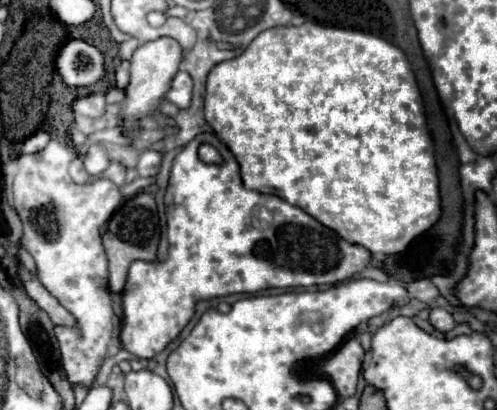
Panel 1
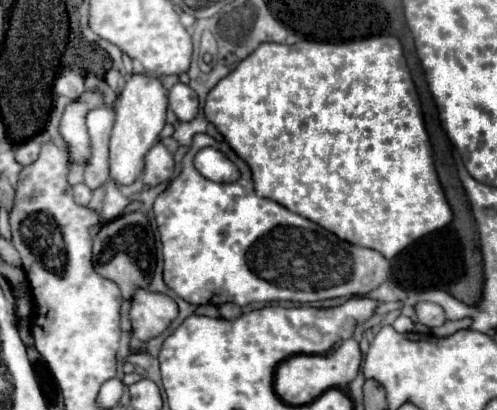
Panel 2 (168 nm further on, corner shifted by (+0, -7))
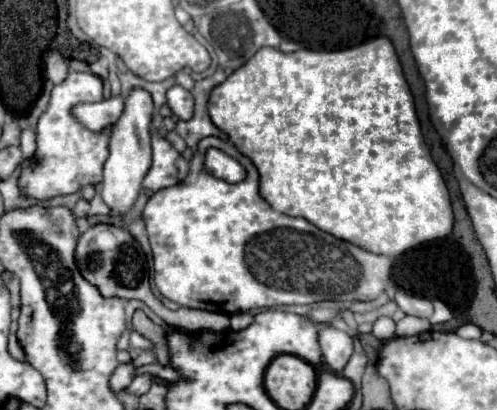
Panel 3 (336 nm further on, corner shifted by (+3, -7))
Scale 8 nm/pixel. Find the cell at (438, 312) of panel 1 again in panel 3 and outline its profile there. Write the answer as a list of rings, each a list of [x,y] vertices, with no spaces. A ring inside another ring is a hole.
[[[397,292],[395,302],[405,314],[411,314],[411,316],[429,318],[433,314],[433,304],[427,298],[417,298],[417,296],[409,296],[405,292]]]

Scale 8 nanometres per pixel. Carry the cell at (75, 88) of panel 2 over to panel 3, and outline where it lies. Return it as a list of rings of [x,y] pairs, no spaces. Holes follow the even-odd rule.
[[[47,50],[43,56],[43,64],[45,64],[45,74],[53,84],[59,84],[61,80],[65,80],[69,62],[57,50]]]

